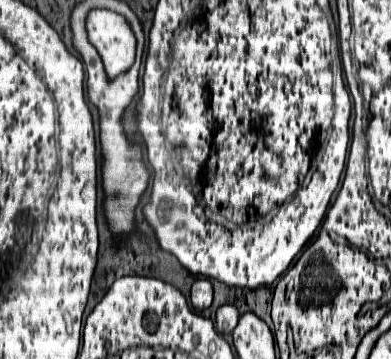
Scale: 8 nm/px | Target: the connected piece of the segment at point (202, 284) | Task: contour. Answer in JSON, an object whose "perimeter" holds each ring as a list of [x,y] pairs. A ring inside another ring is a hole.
{"perimeter":[[[196,280],[190,290],[190,302],[196,310],[204,310],[212,304],[212,282],[210,280]]]}

